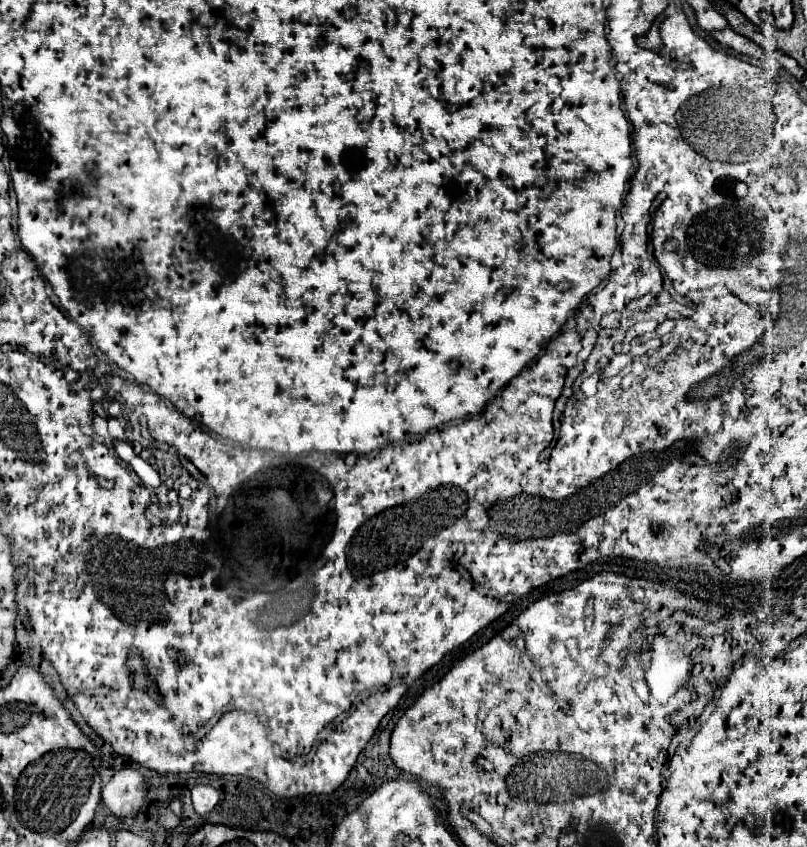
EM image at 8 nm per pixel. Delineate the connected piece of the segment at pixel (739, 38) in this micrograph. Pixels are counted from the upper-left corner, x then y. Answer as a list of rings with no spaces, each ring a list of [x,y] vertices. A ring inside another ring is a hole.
[[[726,26],[724,30],[714,30],[710,34],[712,38],[716,38],[718,42],[722,42],[724,46],[740,52],[740,54],[746,54],[746,56],[752,56],[752,58],[762,58],[764,56],[764,48],[752,40],[748,40],[746,36],[734,32],[730,26]]]

